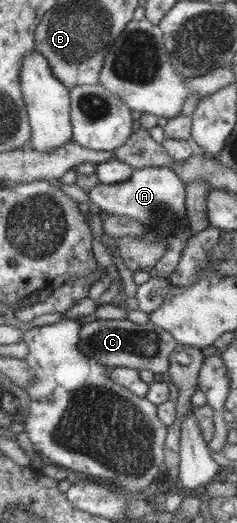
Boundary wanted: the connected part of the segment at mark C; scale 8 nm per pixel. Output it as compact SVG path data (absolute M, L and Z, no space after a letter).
M96 319L82 323L79 328L77 347L84 355L95 359L107 368L127 367L135 370L151 370L155 374L163 374L168 368L169 354L177 346L177 341L158 326L146 323L135 324L127 319Z

